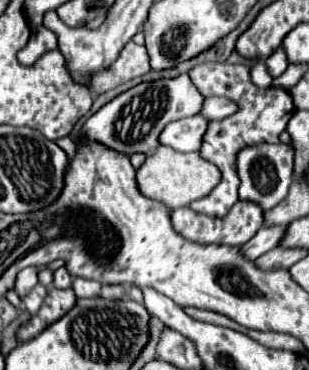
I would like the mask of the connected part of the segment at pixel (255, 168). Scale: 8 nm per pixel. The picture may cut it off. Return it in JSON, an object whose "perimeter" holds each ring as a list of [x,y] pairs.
{"perimeter":[[[259,143],[243,147],[237,155],[237,175],[241,179],[239,199],[251,199],[259,203],[263,211],[269,211],[281,203],[293,183],[293,153],[293,145],[289,143]]]}

